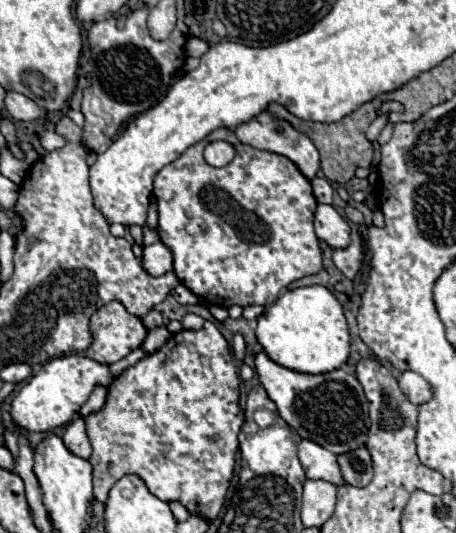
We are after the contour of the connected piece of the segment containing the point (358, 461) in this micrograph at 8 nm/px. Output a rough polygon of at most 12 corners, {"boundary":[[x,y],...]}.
{"boundary":[[365,446],[337,456],[351,486],[367,486],[373,460]]}

